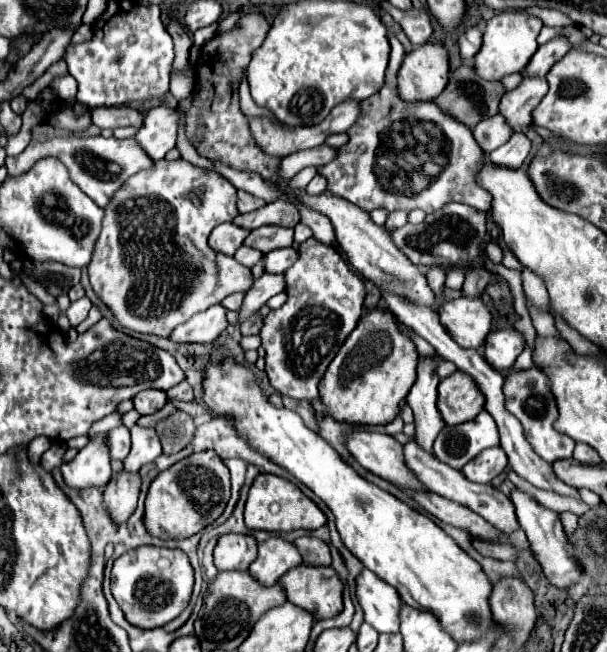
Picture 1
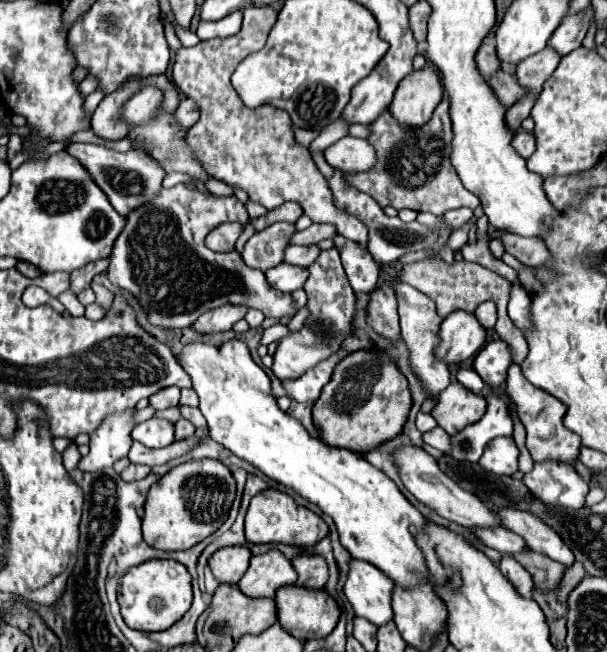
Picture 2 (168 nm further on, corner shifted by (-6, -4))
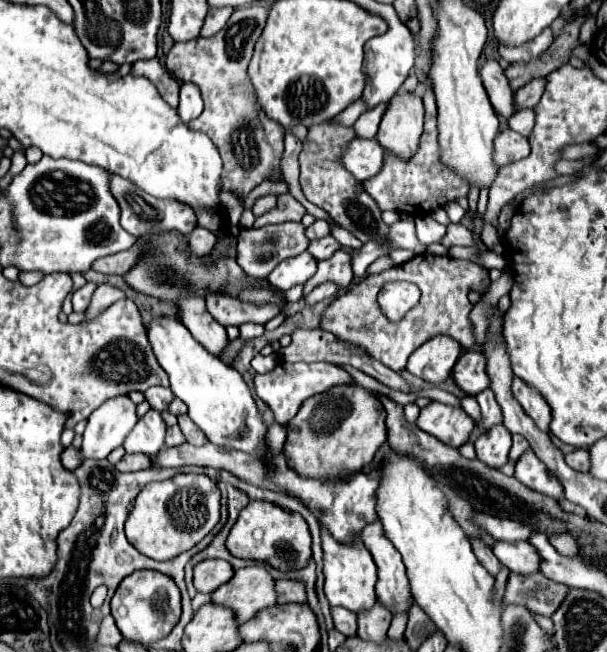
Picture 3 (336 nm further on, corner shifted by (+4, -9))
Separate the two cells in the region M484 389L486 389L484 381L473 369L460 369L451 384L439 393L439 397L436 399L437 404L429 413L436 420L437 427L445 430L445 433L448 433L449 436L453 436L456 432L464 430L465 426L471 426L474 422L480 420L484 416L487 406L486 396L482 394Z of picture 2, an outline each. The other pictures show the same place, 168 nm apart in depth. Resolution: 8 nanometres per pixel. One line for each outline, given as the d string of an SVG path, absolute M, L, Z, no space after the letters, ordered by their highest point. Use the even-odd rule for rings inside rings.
M460 369L454 380L457 380L466 390L476 395L481 395L483 390L486 389L484 381L480 379L480 376L473 369Z
M452 380L451 384L439 393L437 404L429 414L436 420L437 427L453 436L484 416L487 406L485 397L483 394L469 392L457 380Z

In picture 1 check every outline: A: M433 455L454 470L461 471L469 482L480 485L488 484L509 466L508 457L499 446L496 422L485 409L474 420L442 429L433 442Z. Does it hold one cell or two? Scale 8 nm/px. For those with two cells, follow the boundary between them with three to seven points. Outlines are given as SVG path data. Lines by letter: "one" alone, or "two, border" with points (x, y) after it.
A: two, border (498, 445), (483, 449), (461, 471)

